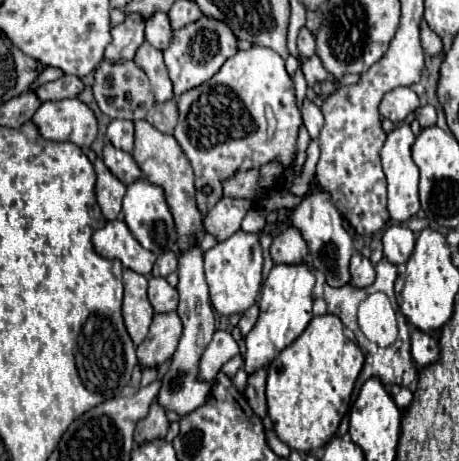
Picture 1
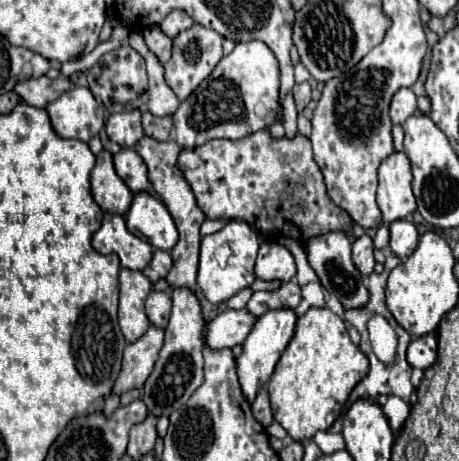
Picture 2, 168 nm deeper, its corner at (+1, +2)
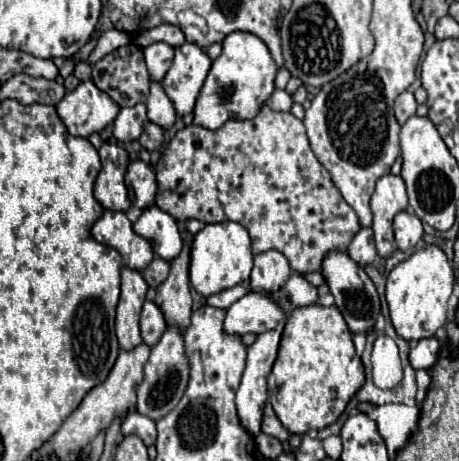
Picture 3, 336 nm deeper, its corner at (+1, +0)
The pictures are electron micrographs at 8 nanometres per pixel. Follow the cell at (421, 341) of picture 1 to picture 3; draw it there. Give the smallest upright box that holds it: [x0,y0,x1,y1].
[409,338,439,370]

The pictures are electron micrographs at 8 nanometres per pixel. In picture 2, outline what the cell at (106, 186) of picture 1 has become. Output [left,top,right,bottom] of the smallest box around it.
[91,150,133,216]

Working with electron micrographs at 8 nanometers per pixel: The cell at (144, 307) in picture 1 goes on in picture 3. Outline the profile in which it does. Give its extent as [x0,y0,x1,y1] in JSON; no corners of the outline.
[115,268,147,350]

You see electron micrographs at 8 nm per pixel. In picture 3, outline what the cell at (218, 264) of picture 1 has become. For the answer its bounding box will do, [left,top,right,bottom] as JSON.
[189,222,253,298]

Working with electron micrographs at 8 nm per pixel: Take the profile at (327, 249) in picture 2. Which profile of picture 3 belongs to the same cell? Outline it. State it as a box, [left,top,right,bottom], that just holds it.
[321,250,381,334]

